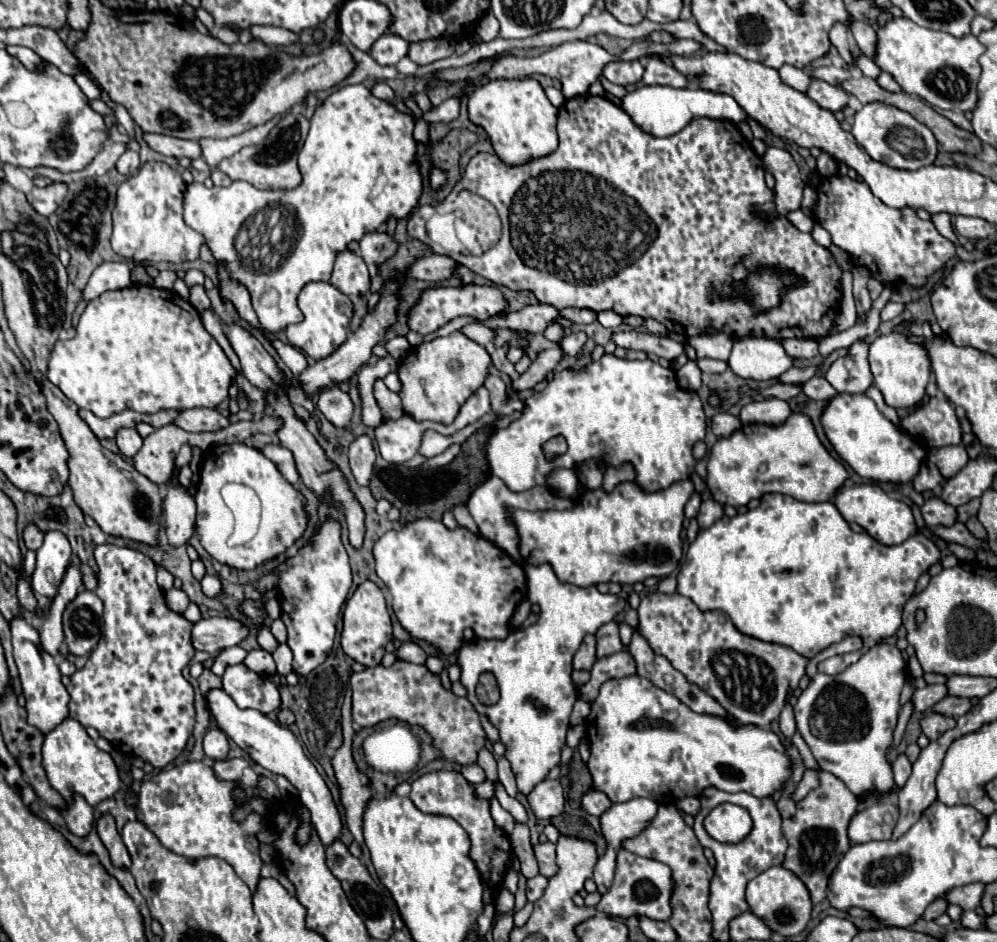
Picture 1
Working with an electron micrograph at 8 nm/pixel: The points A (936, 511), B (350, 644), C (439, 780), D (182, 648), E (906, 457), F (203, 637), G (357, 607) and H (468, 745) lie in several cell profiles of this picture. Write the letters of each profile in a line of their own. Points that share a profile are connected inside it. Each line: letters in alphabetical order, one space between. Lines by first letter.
A
B G
C
D
E
F
H

